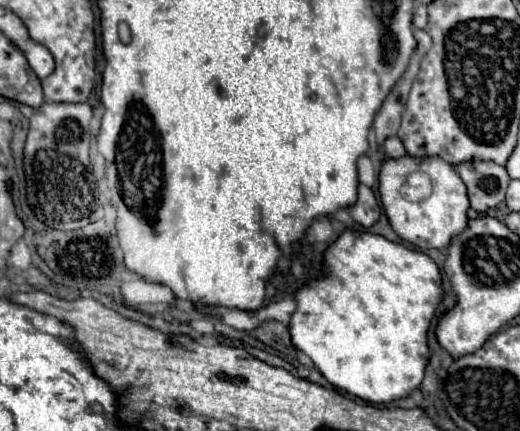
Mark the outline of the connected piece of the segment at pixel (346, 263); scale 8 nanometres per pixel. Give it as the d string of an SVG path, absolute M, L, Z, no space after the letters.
M347 229L325 253L325 277L295 293L297 311L291 317L293 345L311 357L323 377L367 403L391 403L417 389L429 365L427 331L435 319L437 305L445 297L441 273L435 261L401 243L393 243L369 231Z

